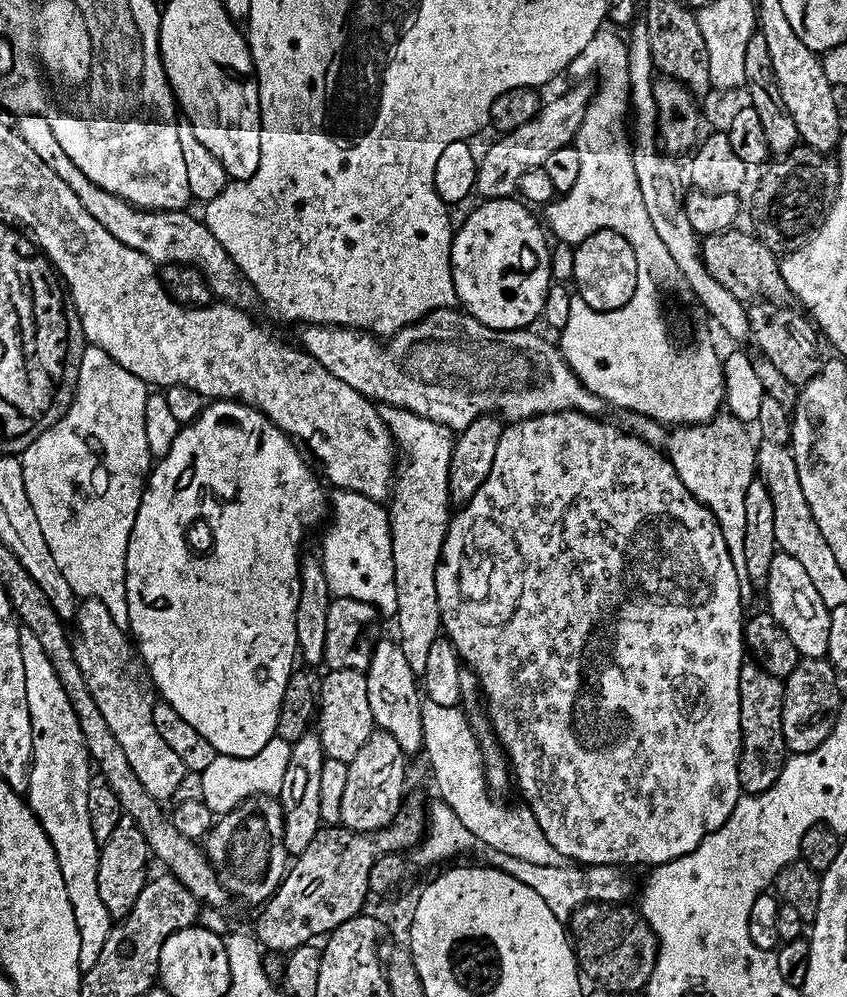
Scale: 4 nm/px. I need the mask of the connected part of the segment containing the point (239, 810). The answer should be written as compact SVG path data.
M258 796L244 800L232 812L223 813L206 837L206 851L208 859L222 870L227 887L235 895L237 892L242 899L257 906L263 905L276 893L290 867L290 853L284 845L284 817L279 803L268 796Z

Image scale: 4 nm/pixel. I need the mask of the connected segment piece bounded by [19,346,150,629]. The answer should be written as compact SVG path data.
M88 346L81 354L76 397L69 412L53 428L47 428L38 438L34 438L34 442L30 442L30 446L19 457L22 474L25 478L26 495L30 498L30 504L34 506L35 517L42 526L43 537L46 538L50 553L53 554L54 561L57 562L63 577L66 578L77 597L102 602L106 606L106 610L110 610L110 618L114 618L114 622L118 622L118 626L122 629L128 628L126 582L124 581L126 578L126 550L130 542L134 518L138 514L138 506L144 493L146 477L150 471L150 457L146 446L146 422L144 421L146 398L149 394L149 385L145 384L143 380L139 380L134 374L130 374L130 370L118 366L118 362L114 362L114 358L110 358L110 354L106 354L106 350Z

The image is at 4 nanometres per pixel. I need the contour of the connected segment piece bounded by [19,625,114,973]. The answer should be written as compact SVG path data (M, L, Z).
M23 625L19 630L19 649L22 651L26 706L30 710L32 727L32 767L28 770L26 799L42 830L46 830L46 838L50 838L54 846L54 854L62 870L62 882L66 882L66 894L70 898L74 922L78 926L80 971L85 973L98 962L98 954L102 954L102 946L106 946L106 938L114 927L112 915L106 906L102 906L102 898L98 898L101 845L96 843L94 830L90 830L86 806L90 761L70 700L35 633Z

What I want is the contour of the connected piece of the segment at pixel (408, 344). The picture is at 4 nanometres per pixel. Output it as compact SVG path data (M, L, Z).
M437 308L434 312L429 312L427 316L424 317L423 320L417 320L415 324L410 324L406 328L400 329L399 332L396 333L395 336L388 338L388 339L380 339L372 335L371 332L365 332L358 328L341 328L339 326L308 326L303 329L304 332L300 336L299 343L302 345L303 351L307 352L309 356L312 357L312 359L318 361L320 365L323 366L326 370L330 370L334 374L334 378L342 378L342 382L346 382L346 386L354 386L354 390L358 390L362 393L363 396L368 397L369 400L373 402L381 402L383 405L391 406L394 408L404 408L407 410L407 412L413 412L414 414L418 414L422 418L430 418L431 420L434 420L438 422L439 424L445 424L448 428L451 428L453 430L459 430L461 428L465 428L466 426L470 426L470 422L474 422L476 418L479 416L487 416L489 414L495 414L501 418L503 418L505 421L508 422L515 422L518 420L529 420L530 418L534 418L535 416L541 416L542 414L550 414L551 412L587 412L589 414L600 414L603 413L602 410L605 411L606 405L604 401L598 399L591 390L588 389L584 385L583 382L581 382L580 379L577 378L577 376L574 374L574 370L566 361L564 360L564 353L560 351L559 347L555 343L552 344L550 341L547 340L544 336L539 336L538 333L532 332L536 330L529 330L528 328L515 328L514 330L498 330L497 328L491 328L490 326L486 326L482 322L478 322L474 317L468 315L467 312L463 310L457 310L456 308Z

